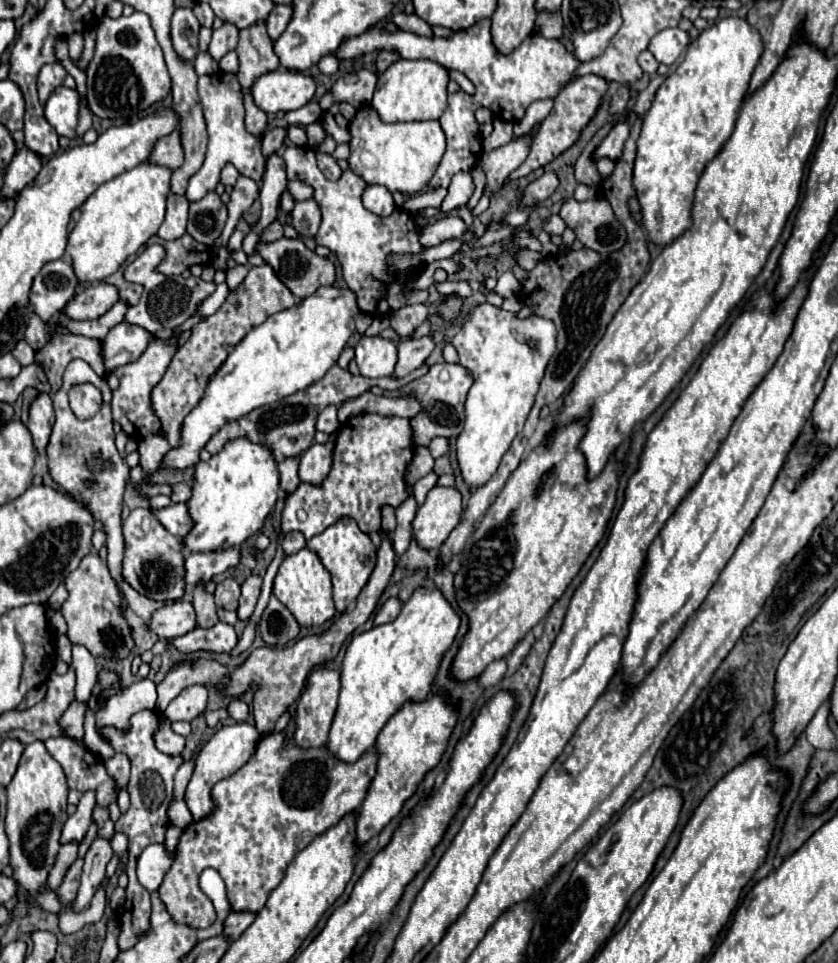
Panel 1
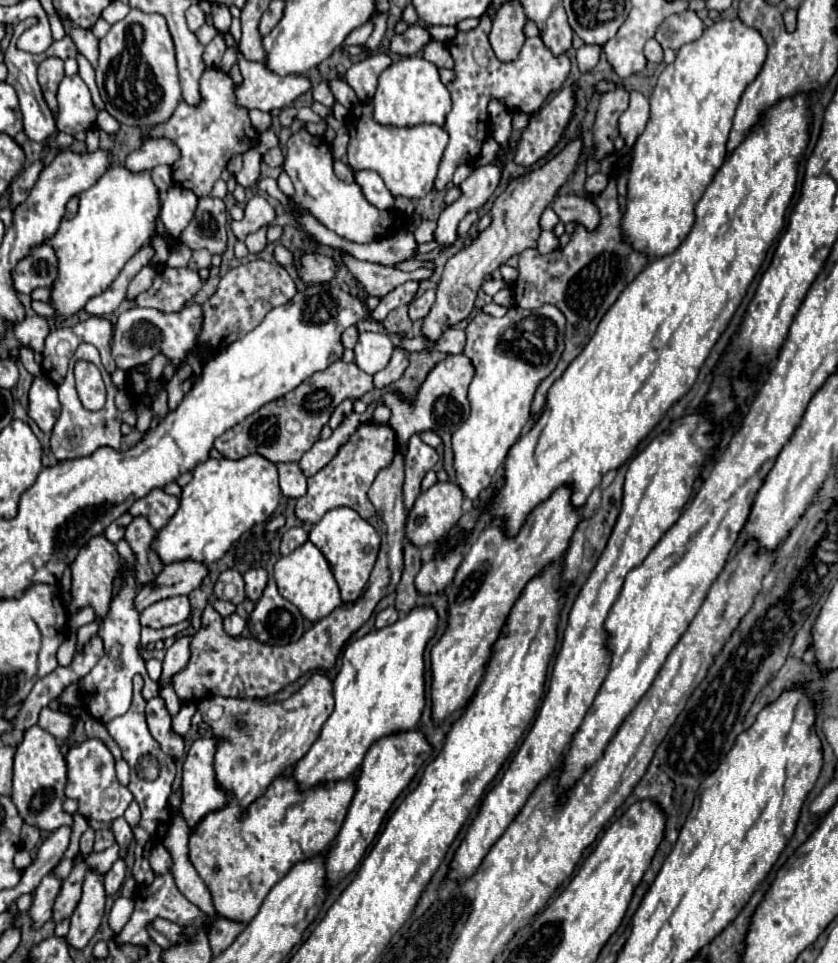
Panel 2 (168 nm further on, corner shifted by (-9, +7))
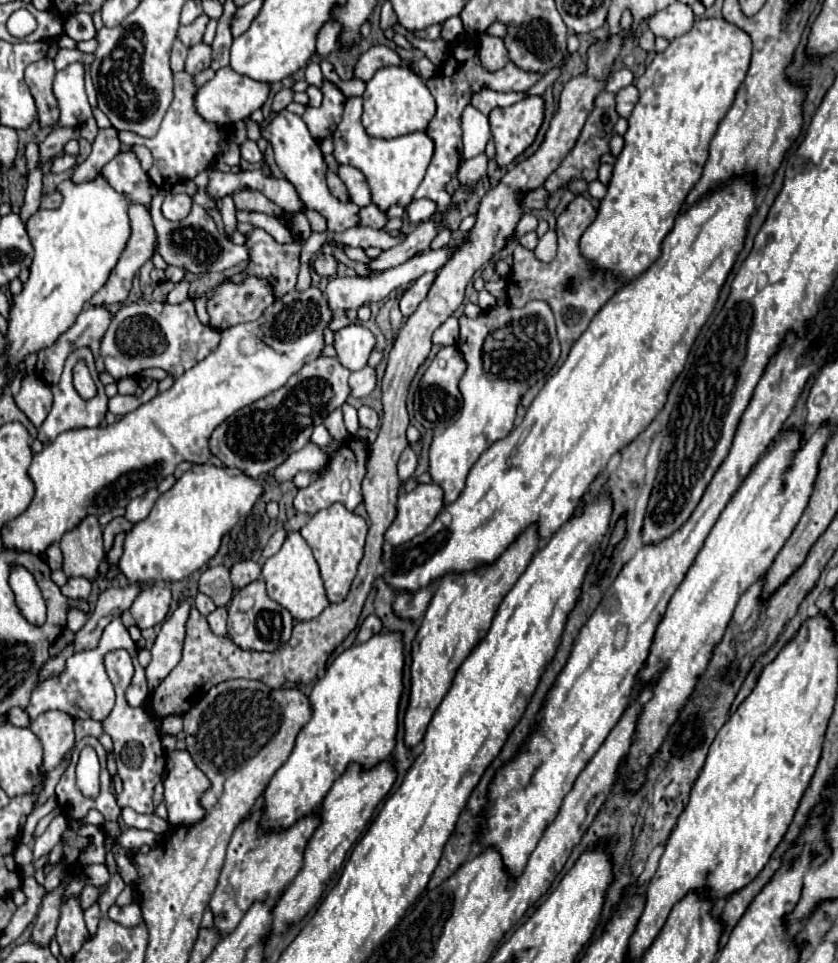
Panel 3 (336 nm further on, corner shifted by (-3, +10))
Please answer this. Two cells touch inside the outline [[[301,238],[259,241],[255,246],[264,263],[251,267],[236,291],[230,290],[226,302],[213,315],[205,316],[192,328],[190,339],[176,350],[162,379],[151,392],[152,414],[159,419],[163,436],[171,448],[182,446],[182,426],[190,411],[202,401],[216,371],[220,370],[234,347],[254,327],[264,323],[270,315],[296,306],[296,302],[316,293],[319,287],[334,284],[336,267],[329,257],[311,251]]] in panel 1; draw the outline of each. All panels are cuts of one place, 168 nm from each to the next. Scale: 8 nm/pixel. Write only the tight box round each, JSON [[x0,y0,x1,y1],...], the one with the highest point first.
[[255,236,336,300],[151,265,297,448]]

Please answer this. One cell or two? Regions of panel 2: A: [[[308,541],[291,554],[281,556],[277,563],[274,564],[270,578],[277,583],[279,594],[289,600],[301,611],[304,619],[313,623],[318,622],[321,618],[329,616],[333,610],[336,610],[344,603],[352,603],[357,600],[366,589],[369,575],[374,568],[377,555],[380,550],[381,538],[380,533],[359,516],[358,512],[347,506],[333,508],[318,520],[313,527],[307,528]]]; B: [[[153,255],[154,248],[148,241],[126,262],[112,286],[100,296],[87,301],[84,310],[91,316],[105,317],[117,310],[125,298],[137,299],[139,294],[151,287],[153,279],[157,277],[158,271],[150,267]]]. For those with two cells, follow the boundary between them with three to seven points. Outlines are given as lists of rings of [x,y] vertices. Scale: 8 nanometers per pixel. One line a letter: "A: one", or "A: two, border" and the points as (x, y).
A: two, border (308, 541), (318, 549), (328, 563), (338, 585), (340, 598), (344, 602)
B: two, border (149, 265), (146, 264), (130, 280), (126, 297)

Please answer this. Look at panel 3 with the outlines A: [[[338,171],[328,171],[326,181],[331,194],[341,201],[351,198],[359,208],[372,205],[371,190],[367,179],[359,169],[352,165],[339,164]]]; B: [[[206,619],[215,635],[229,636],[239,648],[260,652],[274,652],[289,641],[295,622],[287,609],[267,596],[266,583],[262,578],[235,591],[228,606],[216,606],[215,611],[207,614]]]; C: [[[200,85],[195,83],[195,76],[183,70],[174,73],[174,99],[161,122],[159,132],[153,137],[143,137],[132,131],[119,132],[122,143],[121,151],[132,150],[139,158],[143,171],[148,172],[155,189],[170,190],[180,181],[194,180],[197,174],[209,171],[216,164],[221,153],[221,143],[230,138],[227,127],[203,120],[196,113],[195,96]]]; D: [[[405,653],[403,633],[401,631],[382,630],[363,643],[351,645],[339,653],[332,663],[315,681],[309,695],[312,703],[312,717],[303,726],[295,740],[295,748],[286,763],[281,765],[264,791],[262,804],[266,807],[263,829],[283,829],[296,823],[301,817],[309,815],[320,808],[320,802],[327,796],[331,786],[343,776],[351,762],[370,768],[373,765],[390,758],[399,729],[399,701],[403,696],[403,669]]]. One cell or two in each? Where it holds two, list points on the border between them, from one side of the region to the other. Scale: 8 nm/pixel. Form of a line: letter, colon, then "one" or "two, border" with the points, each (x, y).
A: two, border (337, 172), (346, 187), (348, 197)
B: two, border (226, 606), (226, 629), (228, 635)
C: two, border (122, 146), (143, 145), (150, 152), (153, 161), (148, 171)
D: one

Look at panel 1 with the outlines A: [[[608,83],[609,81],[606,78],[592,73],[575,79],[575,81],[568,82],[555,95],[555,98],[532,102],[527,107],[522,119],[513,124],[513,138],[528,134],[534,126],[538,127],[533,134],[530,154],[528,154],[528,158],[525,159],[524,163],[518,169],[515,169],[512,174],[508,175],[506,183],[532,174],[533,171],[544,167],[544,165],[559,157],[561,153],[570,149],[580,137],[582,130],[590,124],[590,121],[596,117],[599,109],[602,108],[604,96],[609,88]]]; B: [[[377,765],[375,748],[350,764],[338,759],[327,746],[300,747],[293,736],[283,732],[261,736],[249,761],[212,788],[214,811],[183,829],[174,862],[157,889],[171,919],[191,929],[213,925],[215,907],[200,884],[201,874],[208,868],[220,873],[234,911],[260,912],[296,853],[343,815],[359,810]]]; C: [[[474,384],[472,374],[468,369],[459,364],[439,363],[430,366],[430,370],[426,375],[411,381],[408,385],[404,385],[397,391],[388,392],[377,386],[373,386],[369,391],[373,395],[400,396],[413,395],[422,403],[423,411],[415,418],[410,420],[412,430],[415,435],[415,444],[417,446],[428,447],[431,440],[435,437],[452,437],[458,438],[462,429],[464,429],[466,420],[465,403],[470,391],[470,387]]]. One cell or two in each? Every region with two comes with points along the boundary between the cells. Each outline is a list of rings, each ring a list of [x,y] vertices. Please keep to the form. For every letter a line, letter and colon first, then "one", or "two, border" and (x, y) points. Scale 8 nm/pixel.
A: two, border (553, 98), (549, 113), (537, 126)
B: one
C: one

